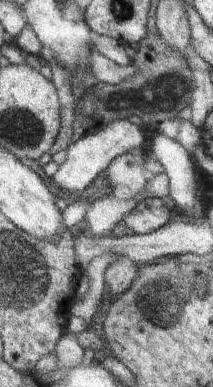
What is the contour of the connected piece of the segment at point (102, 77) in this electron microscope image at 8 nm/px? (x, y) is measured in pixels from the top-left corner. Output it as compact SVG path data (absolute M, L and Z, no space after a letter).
M96 50L89 51L89 69L94 81L103 84L115 86L124 80L129 80L136 75L136 66L129 61L125 66L120 66L118 63L106 59L101 56Z

